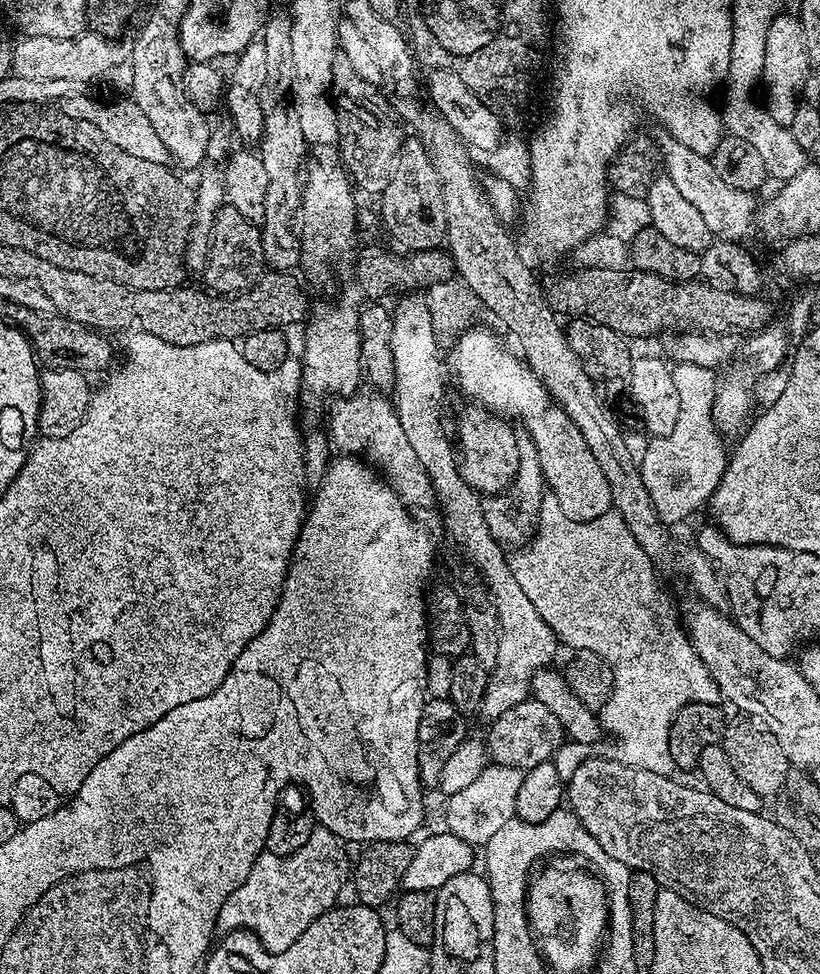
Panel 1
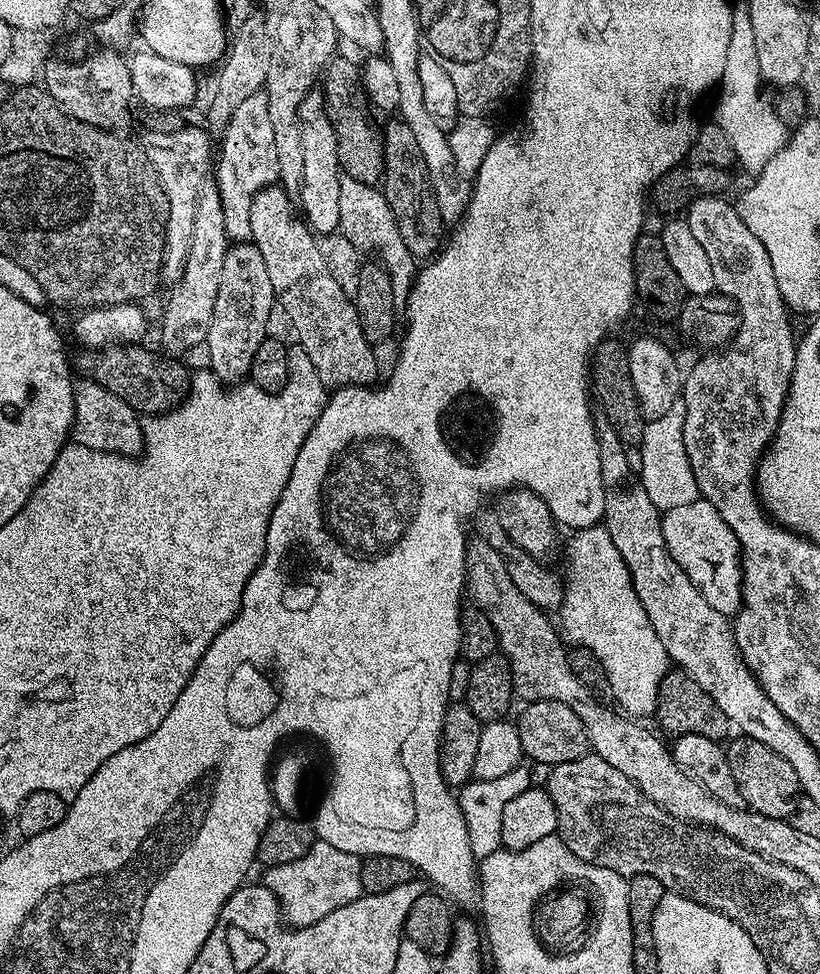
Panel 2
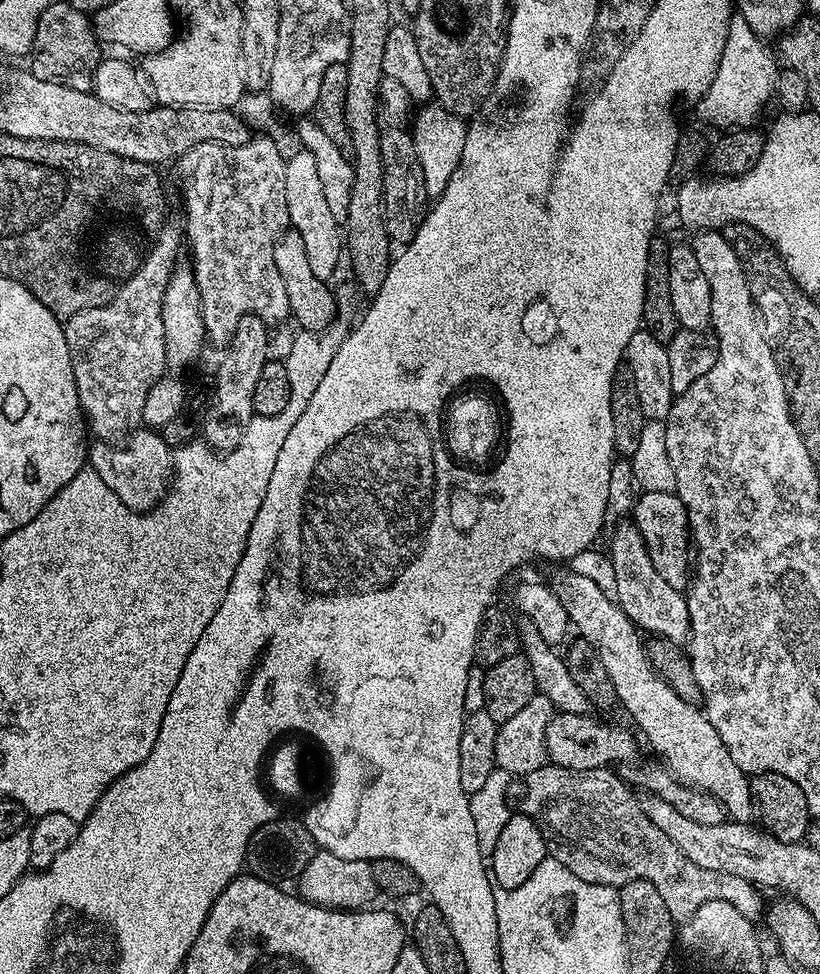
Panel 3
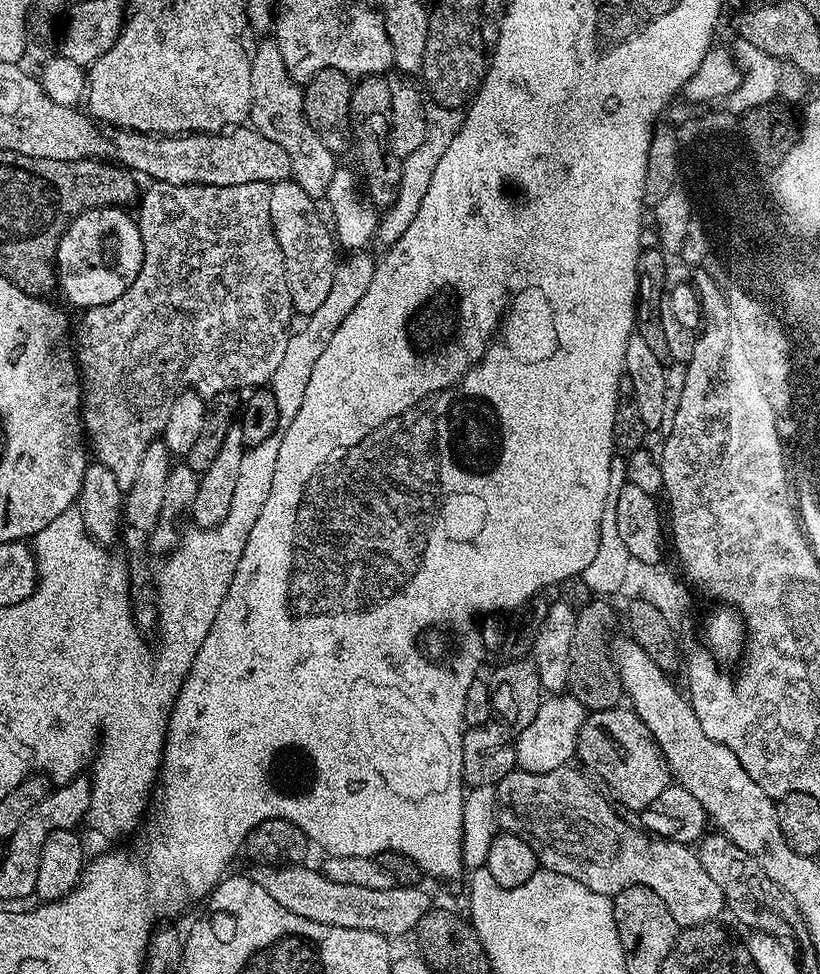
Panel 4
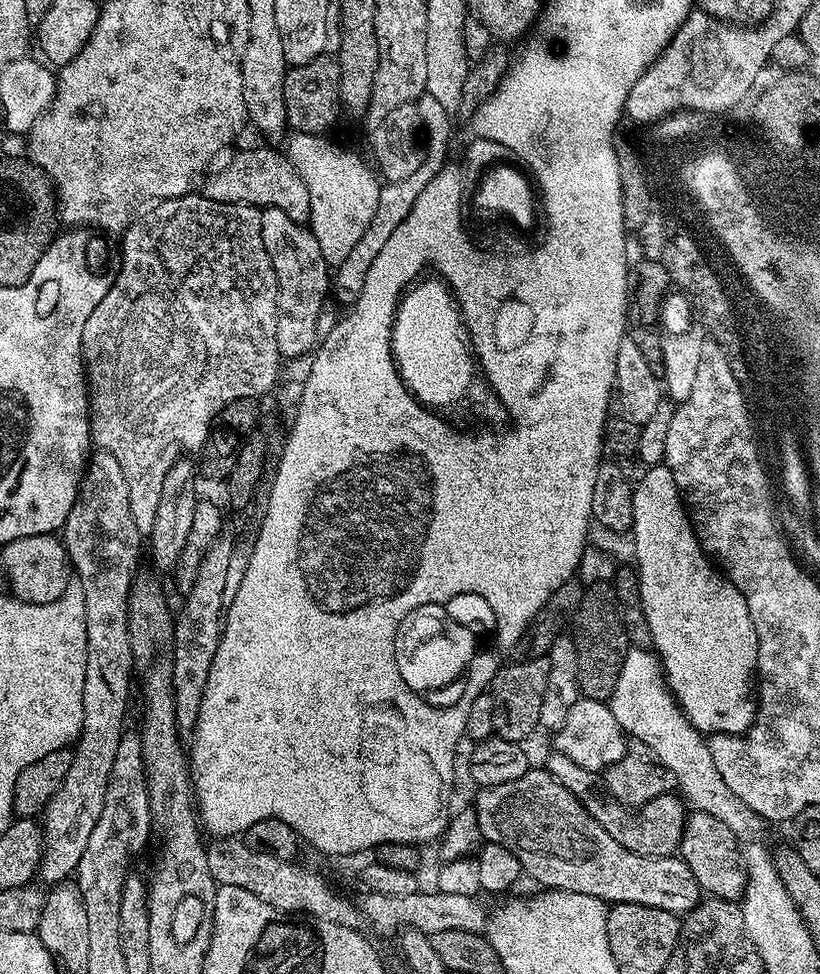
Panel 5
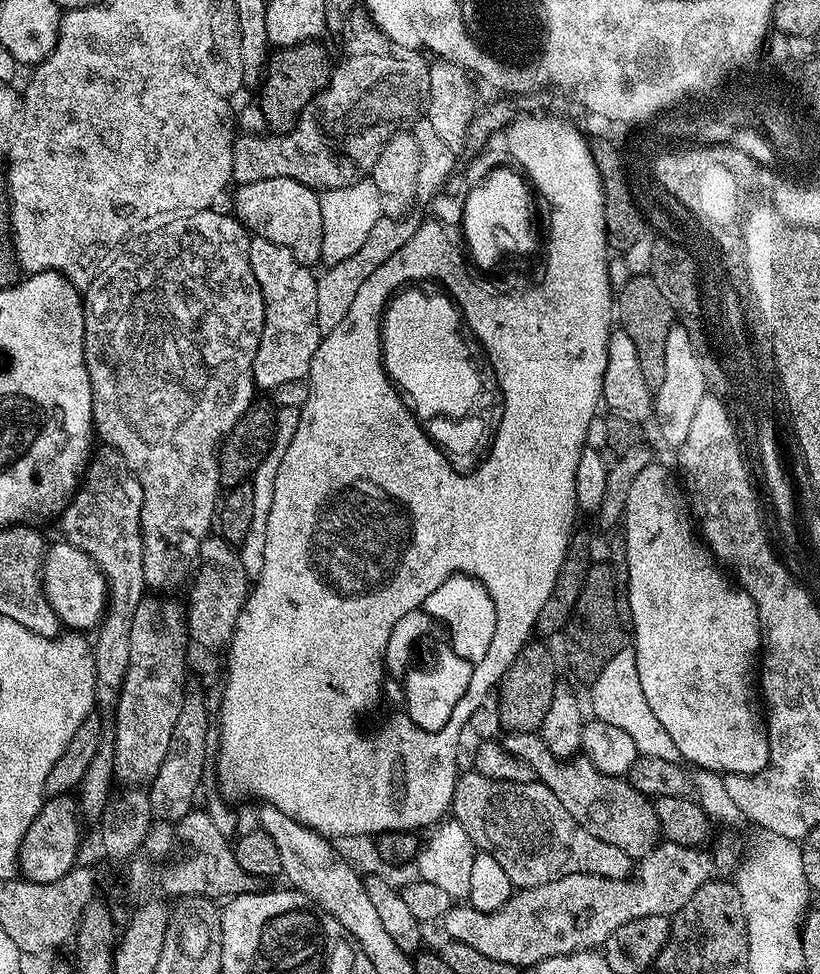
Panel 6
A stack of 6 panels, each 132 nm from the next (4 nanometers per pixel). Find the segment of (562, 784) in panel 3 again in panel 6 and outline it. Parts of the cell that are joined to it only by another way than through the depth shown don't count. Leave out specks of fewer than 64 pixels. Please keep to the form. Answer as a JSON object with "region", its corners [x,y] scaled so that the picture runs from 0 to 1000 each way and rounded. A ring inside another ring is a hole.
{"region":[[[579,791],[562,792],[551,816],[550,837],[573,856],[582,872],[598,877],[617,893],[626,913],[650,912],[695,897],[724,897],[739,901],[772,898],[772,884],[754,869],[724,860],[705,848],[690,828],[676,819],[676,811],[654,801],[623,805],[599,801]]]}

